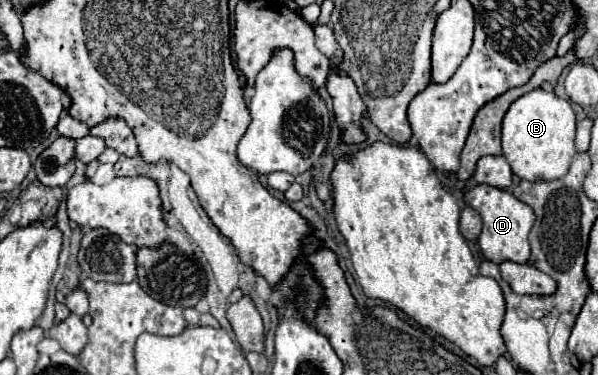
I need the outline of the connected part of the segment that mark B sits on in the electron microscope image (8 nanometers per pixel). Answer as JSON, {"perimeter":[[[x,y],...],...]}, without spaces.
{"perimeter":[[[534,89],[520,99],[516,99],[504,115],[502,121],[502,155],[512,167],[512,173],[526,181],[554,181],[568,173],[570,161],[576,155],[574,149],[574,133],[576,133],[576,113],[572,111],[566,99],[560,99],[552,91]]]}

